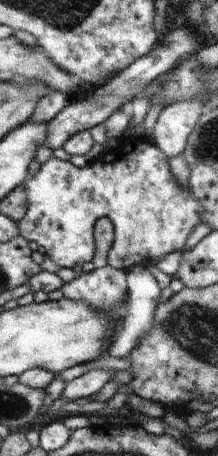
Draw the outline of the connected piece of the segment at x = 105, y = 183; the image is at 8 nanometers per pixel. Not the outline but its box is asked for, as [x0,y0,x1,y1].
[16,137,202,272]

